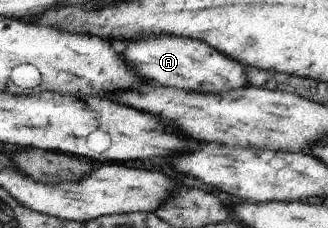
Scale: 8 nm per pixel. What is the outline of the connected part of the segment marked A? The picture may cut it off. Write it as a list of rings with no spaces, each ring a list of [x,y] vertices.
[[[145,37],[135,41],[125,41],[123,55],[131,63],[137,73],[141,73],[147,81],[157,81],[161,85],[174,87],[185,91],[201,91],[210,94],[223,94],[231,90],[239,90],[245,85],[246,73],[241,63],[221,55],[219,51],[213,51],[209,45],[193,39],[181,39],[181,37]]]

